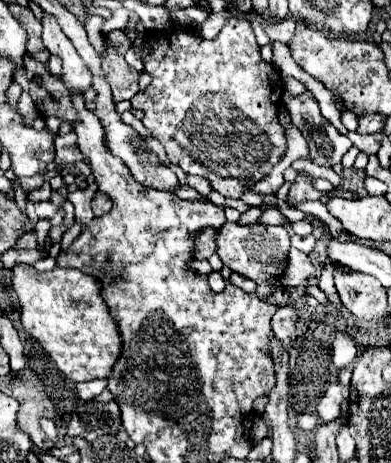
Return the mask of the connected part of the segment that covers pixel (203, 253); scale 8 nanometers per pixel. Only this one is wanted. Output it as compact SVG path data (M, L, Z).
M202 230L196 236L196 250L192 250L192 256L196 260L208 260L216 252L216 232L214 230Z

